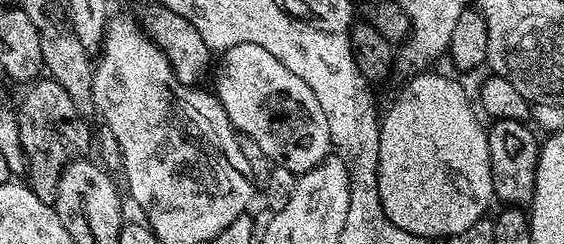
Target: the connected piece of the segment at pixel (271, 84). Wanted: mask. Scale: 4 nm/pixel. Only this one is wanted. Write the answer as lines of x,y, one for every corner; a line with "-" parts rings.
236,44
228,48
222,55
222,63
217,63
216,73
213,75
213,93
218,103
224,108
228,120
233,124
237,133
252,136
256,144
260,144
264,156
268,156
275,166
288,168
296,175
317,170
323,165
326,153
331,153
330,129
325,116
320,112
320,104
316,96
312,96
312,88
300,80
293,72
288,72
268,48
260,48
260,44

